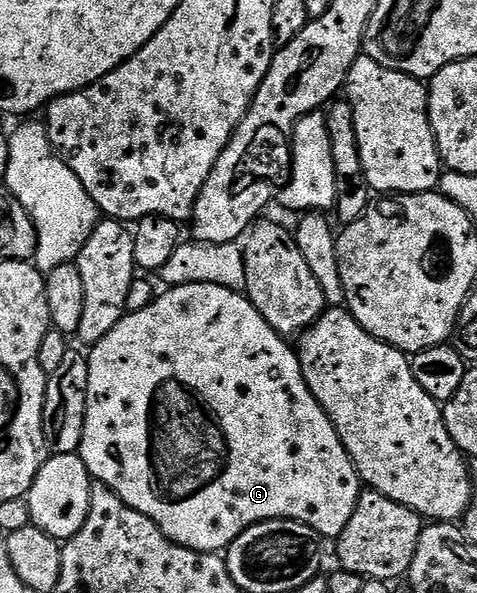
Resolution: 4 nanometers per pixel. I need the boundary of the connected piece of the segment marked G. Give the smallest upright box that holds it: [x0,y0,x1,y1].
[79,284,362,553]

